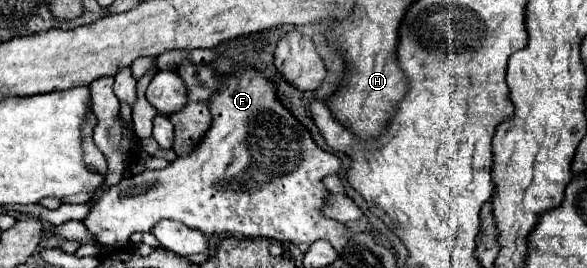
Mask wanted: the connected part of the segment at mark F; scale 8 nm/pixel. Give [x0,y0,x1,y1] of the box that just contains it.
[82,69,348,251]

